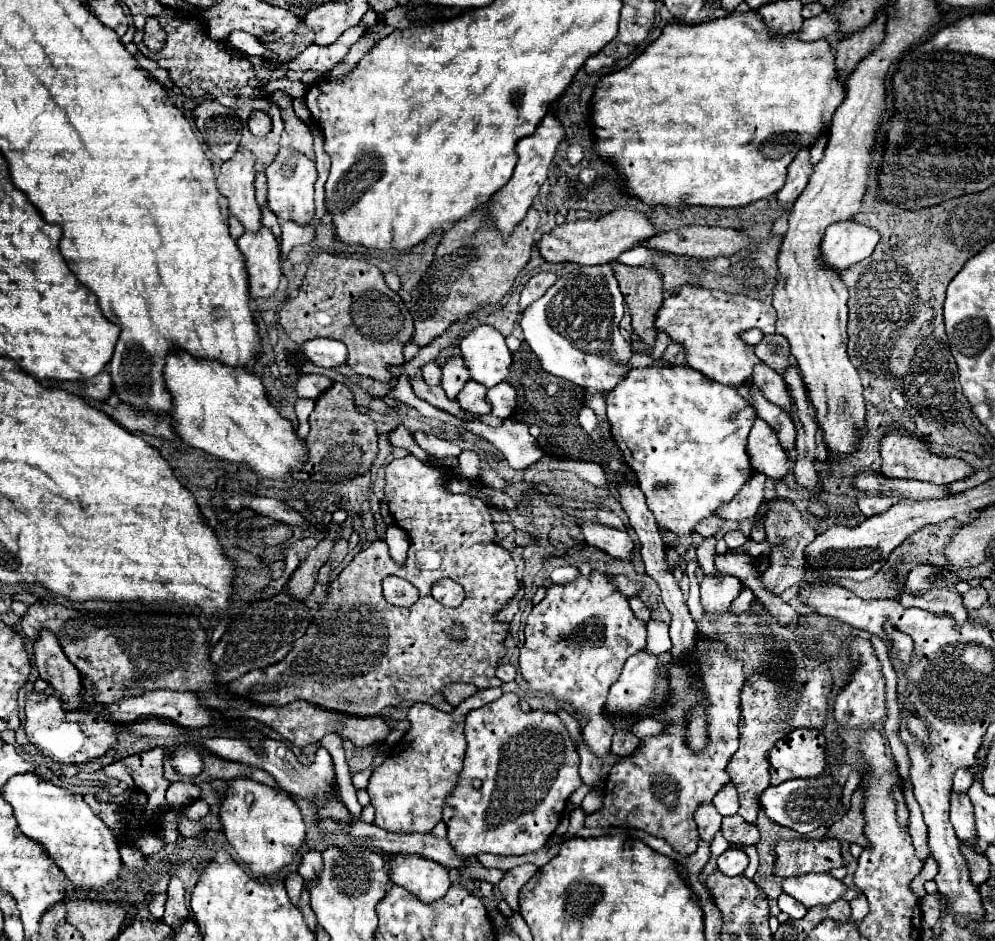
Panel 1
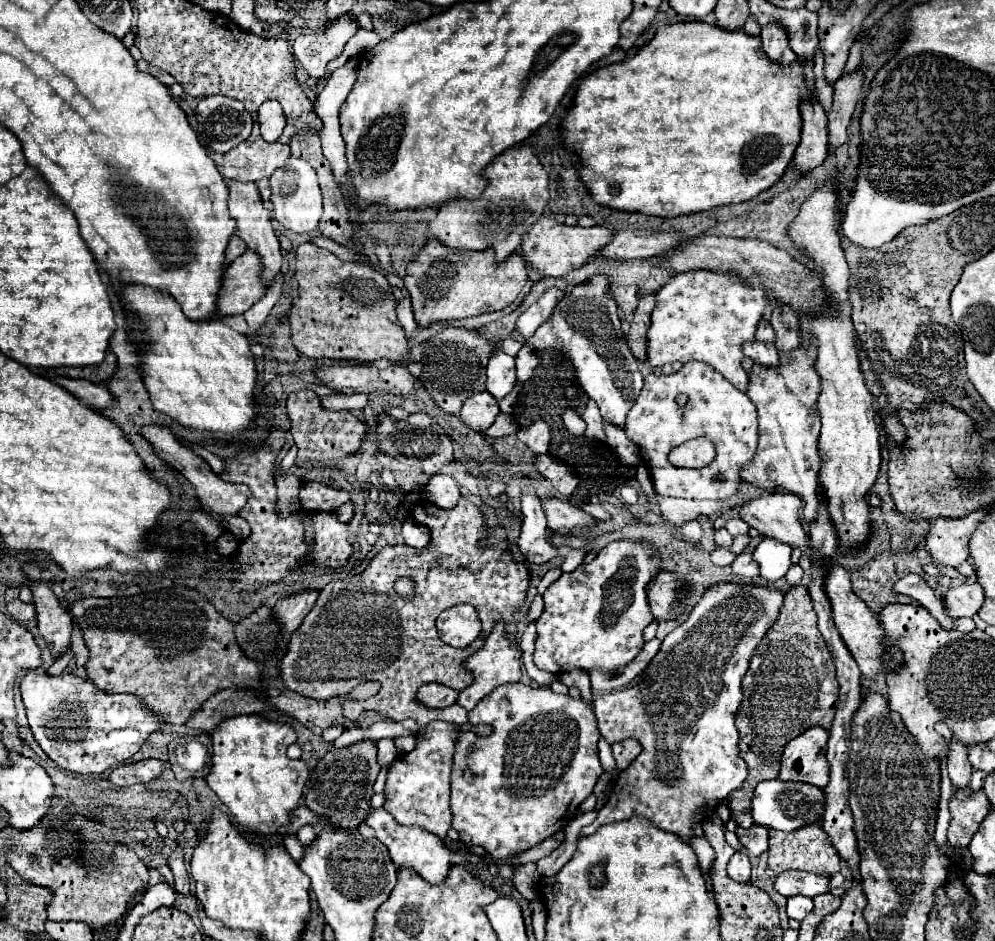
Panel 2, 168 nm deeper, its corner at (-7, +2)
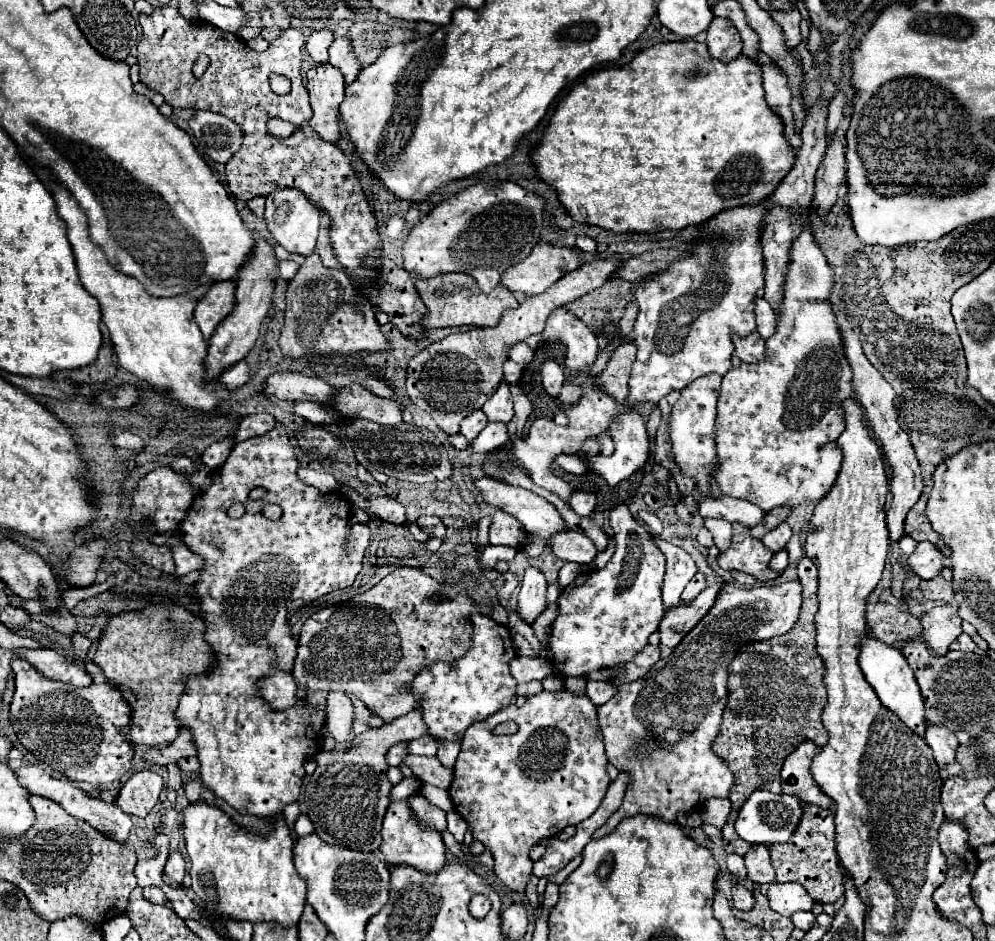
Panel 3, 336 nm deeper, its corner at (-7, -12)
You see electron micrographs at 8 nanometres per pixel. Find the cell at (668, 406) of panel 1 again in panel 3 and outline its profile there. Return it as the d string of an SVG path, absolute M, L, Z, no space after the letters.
M715 373L703 375L695 379L689 387L685 387L669 415L671 427L671 445L675 453L675 465L681 469L685 477L693 477L703 495L709 495L709 479L711 467L715 467L715 411L721 391L721 377Z

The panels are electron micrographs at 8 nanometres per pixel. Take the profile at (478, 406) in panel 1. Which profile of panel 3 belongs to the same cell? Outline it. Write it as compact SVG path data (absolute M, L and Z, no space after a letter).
M479 409L479 411L473 411L469 417L465 417L461 421L461 435L465 435L467 439L475 439L487 425L487 415Z

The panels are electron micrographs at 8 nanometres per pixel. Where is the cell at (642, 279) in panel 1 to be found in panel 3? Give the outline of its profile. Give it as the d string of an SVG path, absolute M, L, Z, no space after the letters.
M623 343L619 345L611 359L607 361L607 367L603 369L603 373L595 379L595 385L605 391L607 395L611 395L615 399L615 403L625 403L627 399L627 381L631 375L631 365L635 361L635 353L637 347L633 343Z

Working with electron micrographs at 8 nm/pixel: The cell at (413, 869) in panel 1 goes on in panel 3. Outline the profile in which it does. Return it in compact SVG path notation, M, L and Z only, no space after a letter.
M407 799L403 801L393 801L385 813L383 819L383 845L381 845L381 853L385 857L387 863L391 865L399 865L399 863L407 863L413 865L421 871L429 871L435 873L439 871L447 857L445 857L445 845L441 839L441 833L435 827L423 827L423 823L411 813Z

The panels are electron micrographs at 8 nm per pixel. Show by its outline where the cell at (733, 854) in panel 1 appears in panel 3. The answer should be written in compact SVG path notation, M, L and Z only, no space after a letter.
M735 883L735 887L733 887L733 907L739 911L753 909L753 895L741 883Z

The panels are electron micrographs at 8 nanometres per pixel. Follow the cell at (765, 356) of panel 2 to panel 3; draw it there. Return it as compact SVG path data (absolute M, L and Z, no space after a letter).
M757 331L749 333L747 337L741 335L731 335L731 341L735 345L735 355L745 361L745 363L755 363L763 359L765 353L765 341L757 335Z

